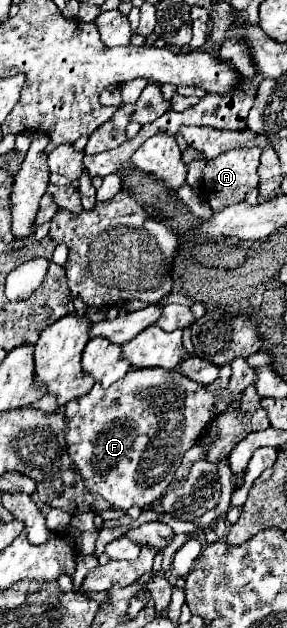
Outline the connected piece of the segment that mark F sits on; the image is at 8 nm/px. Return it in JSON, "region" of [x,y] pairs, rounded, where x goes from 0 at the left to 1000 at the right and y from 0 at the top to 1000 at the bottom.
{"region":[[[826,568],[805,581],[812,581],[812,597],[784,623],[749,623],[749,619],[686,613],[679,607],[659,607],[638,594],[624,594],[617,588],[603,591],[456,588],[443,591],[429,604],[415,604],[387,616],[359,619],[345,610],[331,610],[303,629],[226,642],[233,721],[254,731],[261,747],[289,760],[296,775],[317,785],[352,788],[401,811],[422,811],[422,814],[443,814],[456,804],[484,804],[484,807],[526,804],[589,775],[589,769],[610,760],[617,744],[631,740],[645,718],[679,709],[700,686],[735,670],[735,648],[756,639],[763,626],[784,632],[784,626],[833,626],[861,619],[861,613],[889,610],[895,604],[889,588],[861,578],[854,568]]]}

